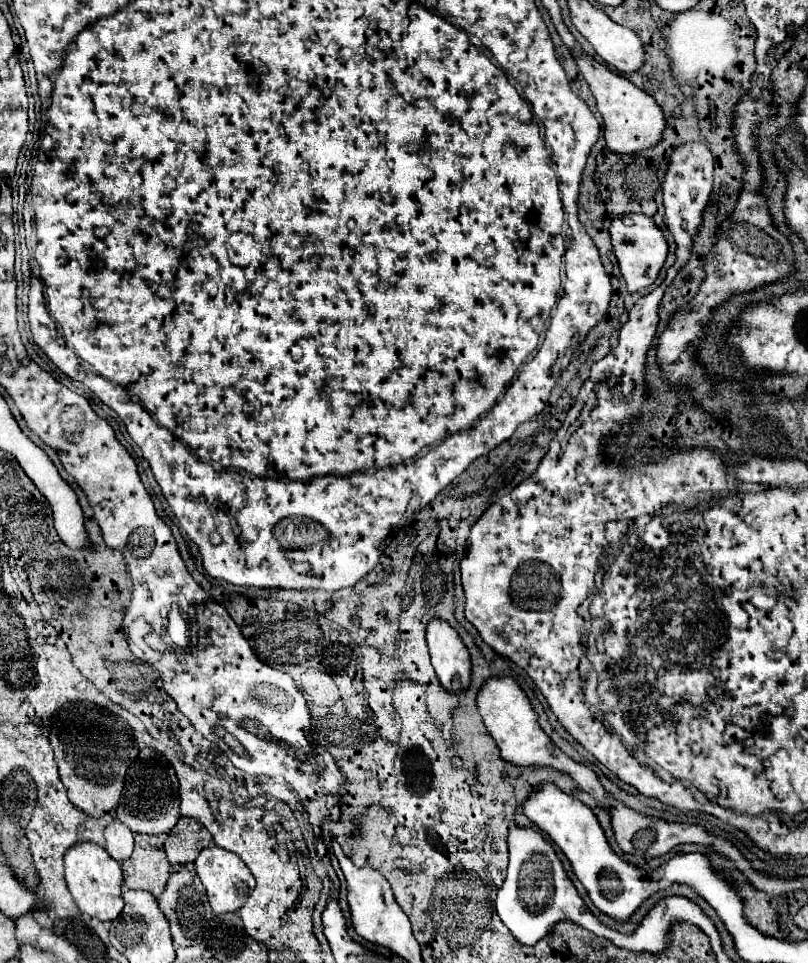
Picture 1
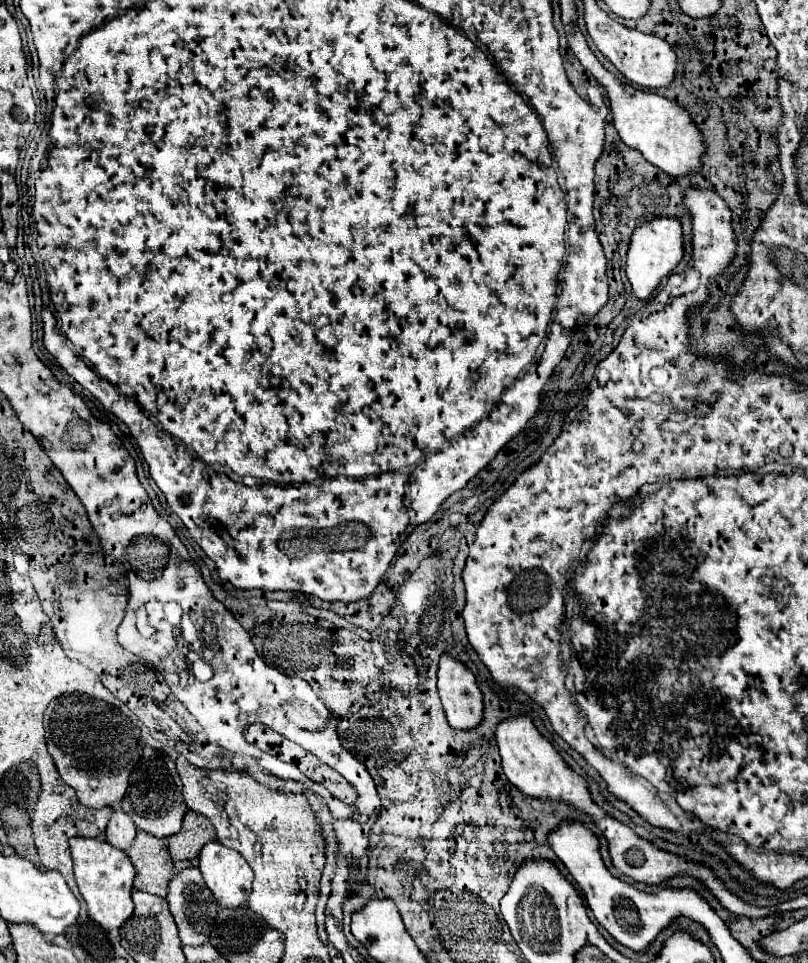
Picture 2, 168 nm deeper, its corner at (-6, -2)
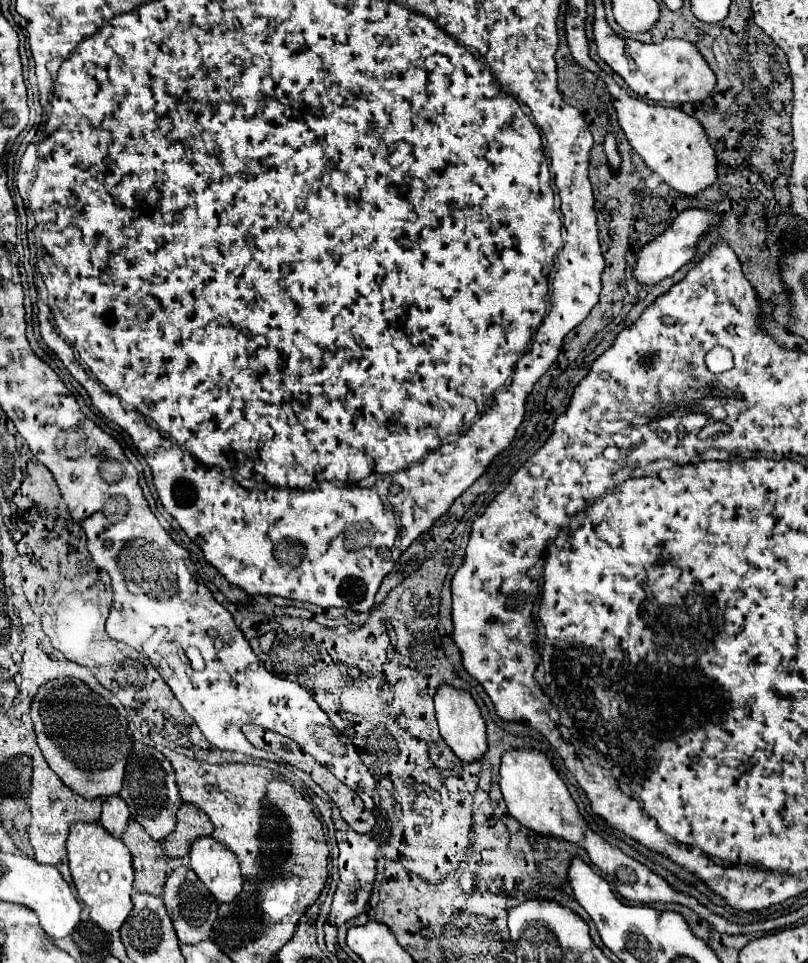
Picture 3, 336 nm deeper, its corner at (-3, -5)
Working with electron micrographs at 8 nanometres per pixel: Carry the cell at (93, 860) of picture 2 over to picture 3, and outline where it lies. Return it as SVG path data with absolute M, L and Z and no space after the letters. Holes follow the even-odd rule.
M77 823L71 827L67 837L67 855L75 889L81 901L89 907L91 919L107 933L117 931L133 909L133 867L129 849L123 841L109 835L99 823Z

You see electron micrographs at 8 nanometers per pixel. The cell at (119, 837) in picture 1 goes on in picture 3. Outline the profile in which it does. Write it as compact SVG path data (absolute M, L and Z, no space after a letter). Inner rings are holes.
M119 795L107 797L103 801L103 813L101 813L99 823L103 825L105 831L109 831L117 839L123 835L123 831L129 823L129 809L127 809L127 805L123 803L123 799Z

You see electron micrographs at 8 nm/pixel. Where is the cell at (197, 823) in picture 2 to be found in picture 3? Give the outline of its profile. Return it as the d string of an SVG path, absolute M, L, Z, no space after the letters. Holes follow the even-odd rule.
M183 803L177 811L177 829L163 839L169 857L185 857L193 841L211 835L211 819L195 805Z

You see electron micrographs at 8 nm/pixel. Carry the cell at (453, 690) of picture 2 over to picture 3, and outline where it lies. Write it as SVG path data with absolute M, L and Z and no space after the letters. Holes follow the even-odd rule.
M447 683L437 687L437 693L433 699L435 699L437 723L439 723L439 731L441 731L443 741L465 763L481 759L483 753L487 751L487 737L485 737L485 721L481 719L481 711L479 711L475 699L467 691L457 689L453 685L447 685Z

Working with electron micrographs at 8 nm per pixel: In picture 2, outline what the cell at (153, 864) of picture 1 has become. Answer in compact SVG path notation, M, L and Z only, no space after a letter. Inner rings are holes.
M138 830L134 844L128 848L128 856L136 868L134 888L156 896L166 896L168 882L174 874L174 862L168 854L166 840Z

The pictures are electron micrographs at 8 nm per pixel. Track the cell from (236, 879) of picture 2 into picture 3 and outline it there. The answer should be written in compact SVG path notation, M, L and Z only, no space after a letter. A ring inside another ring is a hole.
M201 837L191 845L189 867L207 885L219 903L231 903L243 887L235 853L213 837Z

